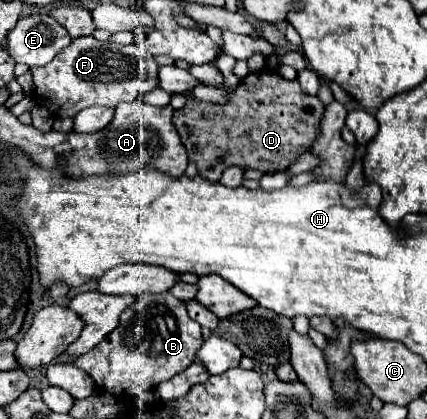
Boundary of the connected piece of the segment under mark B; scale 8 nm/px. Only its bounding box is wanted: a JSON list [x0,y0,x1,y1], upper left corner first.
[72,292,202,396]

